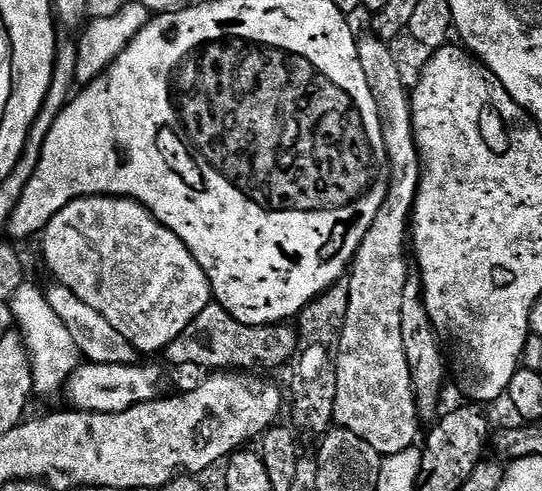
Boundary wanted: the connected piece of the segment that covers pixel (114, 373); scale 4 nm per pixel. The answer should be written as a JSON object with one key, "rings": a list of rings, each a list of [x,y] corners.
{"rings":[[[80,363],[65,385],[67,400],[71,403],[68,405],[81,412],[120,412],[156,399],[163,384],[163,372],[155,364],[141,364]]]}

